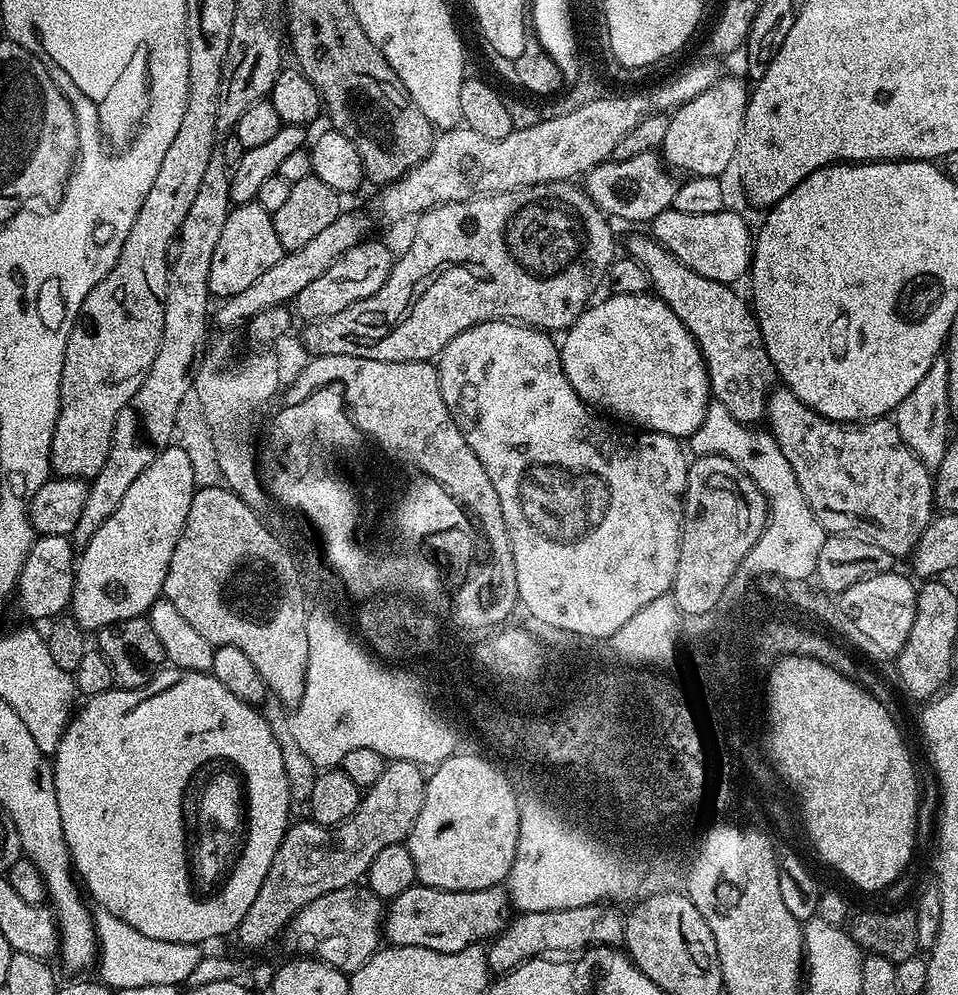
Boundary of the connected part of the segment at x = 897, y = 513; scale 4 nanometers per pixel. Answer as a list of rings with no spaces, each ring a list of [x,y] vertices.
[[[781,390],[773,391],[768,397],[766,420],[772,423],[770,431],[776,437],[776,444],[790,462],[802,494],[808,499],[808,505],[825,533],[859,534],[863,539],[871,540],[881,553],[909,555],[914,536],[908,533],[908,528],[915,529],[916,520],[927,522],[934,515],[934,476],[929,465],[898,434],[891,419],[877,418],[867,422],[827,420],[803,404],[793,392]]]

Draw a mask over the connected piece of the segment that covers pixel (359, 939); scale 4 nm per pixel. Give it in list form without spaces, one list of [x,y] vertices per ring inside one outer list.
[[[351,884],[342,890],[330,890],[330,894],[322,894],[322,898],[314,898],[314,902],[298,910],[295,918],[284,928],[282,939],[292,954],[315,954],[322,963],[351,974],[381,947],[385,916],[385,901],[368,887]]]

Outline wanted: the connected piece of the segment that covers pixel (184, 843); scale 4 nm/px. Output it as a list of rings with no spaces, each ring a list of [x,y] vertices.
[[[204,756],[204,760],[184,776],[184,788],[180,788],[180,844],[184,852],[184,884],[188,884],[191,892],[215,894],[227,890],[232,876],[236,876],[236,868],[240,868],[240,860],[244,860],[244,852],[248,852],[248,844],[252,844],[252,780],[248,780],[248,772],[244,772],[240,760],[232,760],[232,756]]]

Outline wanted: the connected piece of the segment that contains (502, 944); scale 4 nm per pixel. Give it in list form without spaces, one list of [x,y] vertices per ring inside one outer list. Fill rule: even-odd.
[[[604,902],[549,912],[522,912],[487,945],[488,966],[492,970],[507,970],[515,968],[518,962],[531,960],[541,954],[568,954],[571,948],[584,948],[587,944],[616,946],[623,938],[624,916]]]

